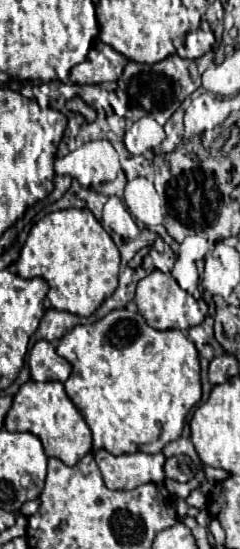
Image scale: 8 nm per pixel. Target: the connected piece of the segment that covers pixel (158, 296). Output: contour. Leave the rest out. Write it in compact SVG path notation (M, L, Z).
M153 271L137 283L135 303L139 307L139 313L149 323L149 327L159 329L159 331L167 331L167 329L185 331L189 327L201 324L207 313L206 308L204 312L201 312L198 300L181 289L171 275L165 275L161 271Z

